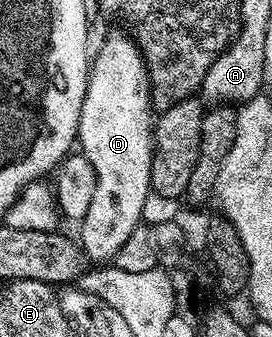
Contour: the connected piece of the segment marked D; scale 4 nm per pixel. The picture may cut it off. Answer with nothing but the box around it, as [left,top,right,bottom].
[76,31,154,261]

